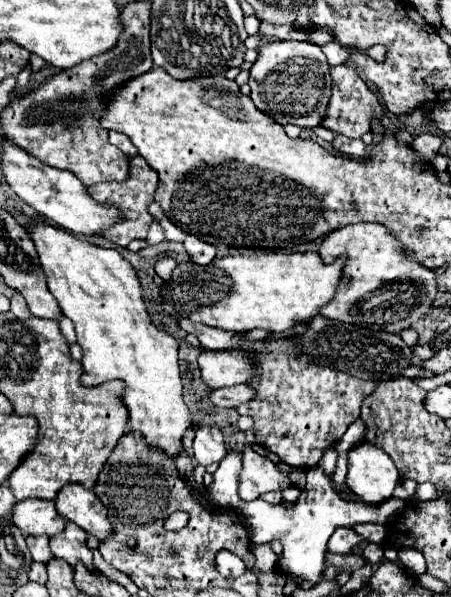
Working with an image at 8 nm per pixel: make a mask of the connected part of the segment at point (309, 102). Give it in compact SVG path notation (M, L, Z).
M274 41L258 51L258 59L250 69L250 99L256 109L272 117L276 123L314 129L322 125L328 107L328 91L332 89L330 65L318 45L308 41Z

